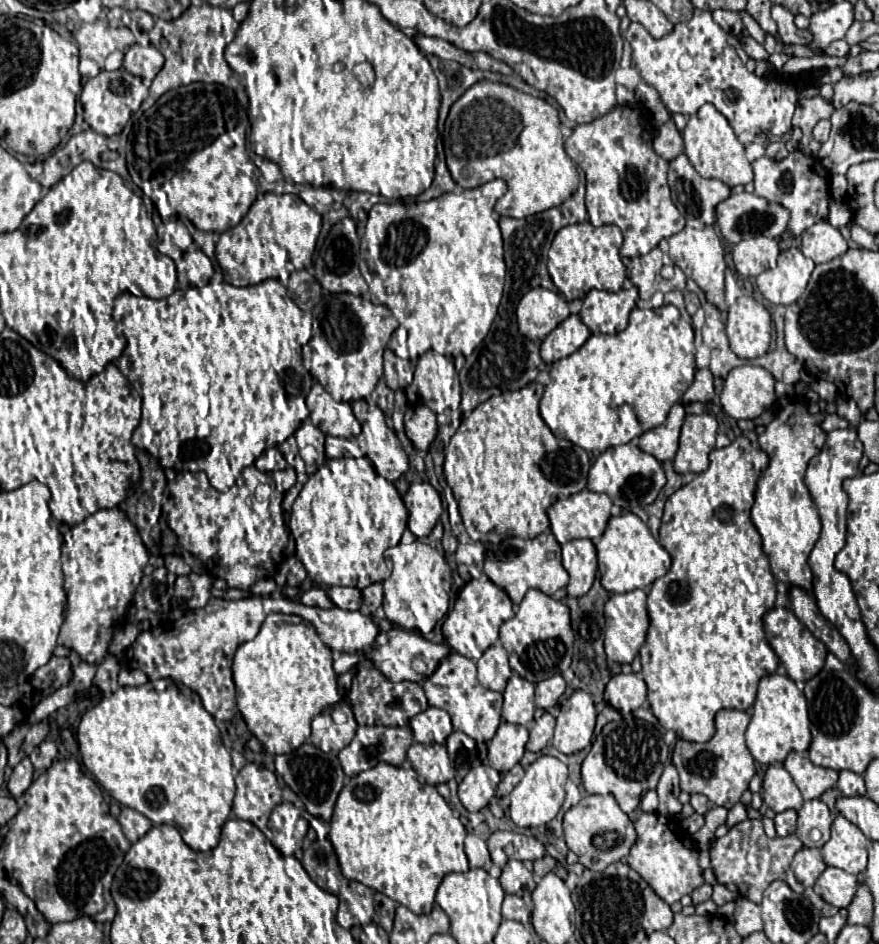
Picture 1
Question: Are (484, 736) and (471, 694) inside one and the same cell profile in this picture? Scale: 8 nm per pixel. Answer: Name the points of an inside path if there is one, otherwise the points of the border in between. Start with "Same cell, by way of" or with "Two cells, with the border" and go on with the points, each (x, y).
Same cell, by way of (485, 709)

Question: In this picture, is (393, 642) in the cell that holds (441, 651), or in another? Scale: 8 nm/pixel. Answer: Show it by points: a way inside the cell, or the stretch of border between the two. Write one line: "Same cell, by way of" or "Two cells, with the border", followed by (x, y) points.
Same cell, by way of (417, 643)

